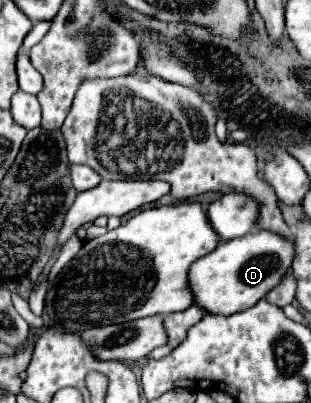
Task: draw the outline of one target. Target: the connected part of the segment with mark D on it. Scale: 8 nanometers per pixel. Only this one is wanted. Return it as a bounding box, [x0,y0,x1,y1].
[189,230,293,316]

